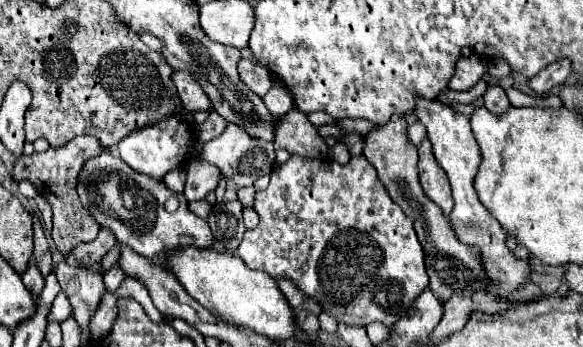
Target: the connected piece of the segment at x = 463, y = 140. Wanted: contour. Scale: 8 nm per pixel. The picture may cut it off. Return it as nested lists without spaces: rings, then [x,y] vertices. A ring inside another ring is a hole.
[[[418,98],[414,114],[426,126],[434,156],[436,156],[438,164],[446,170],[450,184],[452,184],[454,208],[448,218],[450,218],[450,226],[452,226],[454,234],[460,236],[460,240],[464,240],[466,246],[478,248],[482,262],[484,262],[484,270],[488,274],[486,294],[498,294],[500,298],[510,300],[510,296],[516,290],[524,288],[524,284],[530,280],[532,266],[530,266],[530,260],[516,258],[514,252],[508,250],[508,246],[506,246],[508,232],[496,222],[496,218],[492,218],[488,214],[484,204],[478,200],[478,194],[474,190],[474,178],[476,178],[476,170],[480,164],[480,148],[476,146],[470,118],[456,112],[452,106],[446,106],[438,100],[424,100],[424,98]]]

